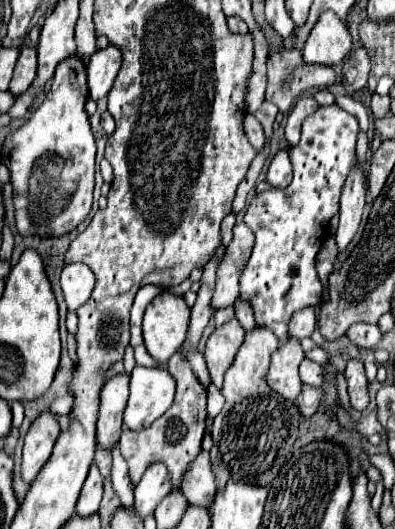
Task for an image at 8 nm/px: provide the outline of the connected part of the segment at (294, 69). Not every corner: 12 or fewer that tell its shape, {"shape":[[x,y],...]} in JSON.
{"shape":[[299,50],[267,60],[265,100],[285,114],[301,92],[335,84],[335,70]]}

